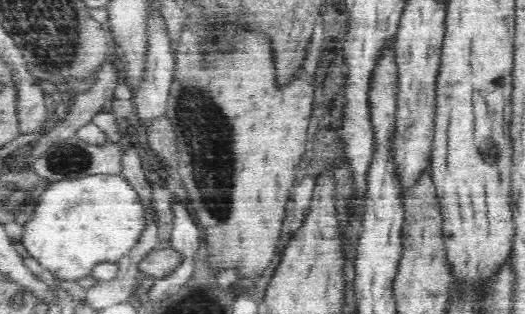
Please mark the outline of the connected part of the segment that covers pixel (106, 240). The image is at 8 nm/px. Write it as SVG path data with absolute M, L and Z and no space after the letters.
M107 173L50 181L33 216L23 225L20 243L60 281L79 281L102 263L116 263L135 245L144 229L141 198L121 175Z

